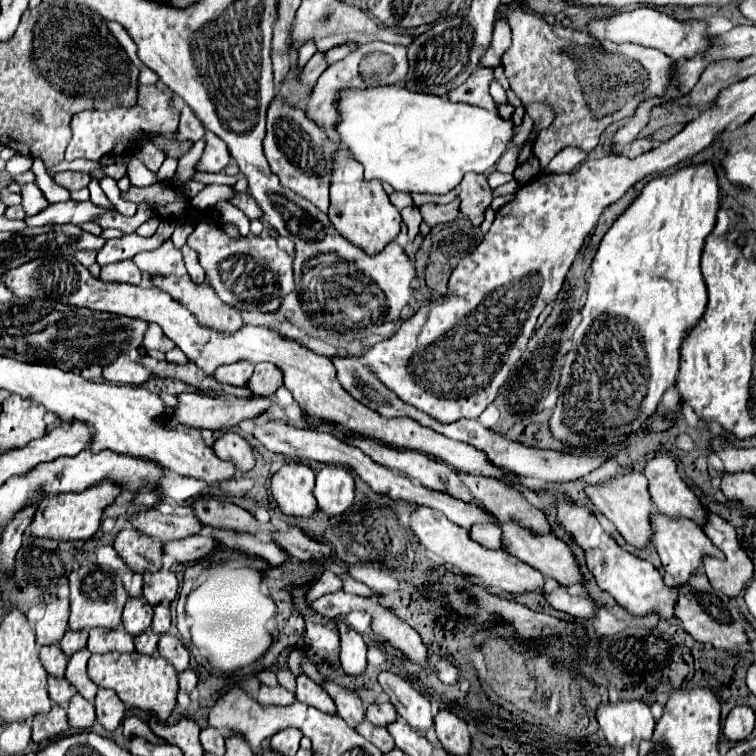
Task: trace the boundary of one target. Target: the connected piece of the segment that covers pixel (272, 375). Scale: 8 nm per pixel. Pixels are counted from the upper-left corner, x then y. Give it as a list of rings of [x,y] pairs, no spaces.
[[[258,363],[254,367],[254,375],[248,381],[248,389],[260,397],[272,397],[280,385],[282,373],[272,363]]]

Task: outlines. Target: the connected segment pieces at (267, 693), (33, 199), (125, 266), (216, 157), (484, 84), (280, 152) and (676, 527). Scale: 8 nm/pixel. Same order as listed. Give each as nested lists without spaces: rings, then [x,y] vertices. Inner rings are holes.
[[[262,685],[260,691],[258,691],[258,697],[256,697],[256,701],[260,705],[292,705],[294,699],[296,697],[290,691],[286,691],[284,687],[280,687],[280,685],[278,687]]]
[[[26,183],[20,185],[20,195],[22,195],[22,207],[26,215],[36,215],[40,213],[44,207],[48,207],[50,203],[46,201],[46,197],[42,195],[42,191],[36,187],[36,183]]]
[[[124,259],[124,261],[118,261],[118,263],[104,265],[102,271],[100,271],[102,281],[120,281],[120,283],[138,285],[140,277],[142,277],[140,269],[136,267],[136,263],[132,259]]]
[[[206,131],[204,139],[206,139],[206,149],[204,149],[204,155],[198,161],[196,169],[198,171],[208,171],[208,173],[218,173],[230,163],[228,147],[224,145],[224,141],[220,137],[212,135],[210,131]]]
[[[482,67],[478,71],[474,71],[460,87],[450,91],[450,99],[456,103],[468,103],[468,105],[476,105],[476,107],[498,113],[496,101],[492,101],[490,93],[488,93],[492,79],[494,79],[494,69]]]
[[[276,97],[268,107],[266,137],[264,137],[264,155],[272,173],[280,177],[280,183],[286,189],[292,189],[296,195],[312,201],[322,213],[330,207],[330,179],[332,179],[332,157],[336,155],[338,145],[298,107],[286,105]]]
[[[654,513],[652,515],[652,527],[654,527],[654,547],[662,559],[664,571],[672,577],[674,585],[686,585],[688,577],[692,577],[692,573],[698,573],[704,561],[704,553],[716,553],[716,549],[712,549],[712,541],[708,541],[706,533],[696,527],[692,521],[688,519],[670,519],[662,513]]]

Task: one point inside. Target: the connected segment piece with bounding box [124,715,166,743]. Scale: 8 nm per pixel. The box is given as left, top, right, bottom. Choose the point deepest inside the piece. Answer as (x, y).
(133, 726)

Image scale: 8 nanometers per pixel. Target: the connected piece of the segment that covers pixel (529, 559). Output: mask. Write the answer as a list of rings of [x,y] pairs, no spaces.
[[[500,523],[502,525],[502,541],[504,541],[504,549],[508,553],[512,553],[514,557],[518,557],[520,561],[532,565],[534,569],[538,569],[542,575],[558,581],[560,585],[564,587],[570,587],[574,583],[578,585],[584,585],[586,583],[586,577],[582,575],[580,571],[580,565],[576,561],[576,555],[572,553],[572,549],[562,541],[562,539],[556,539],[552,535],[534,535],[532,531],[516,525],[516,523]]]

